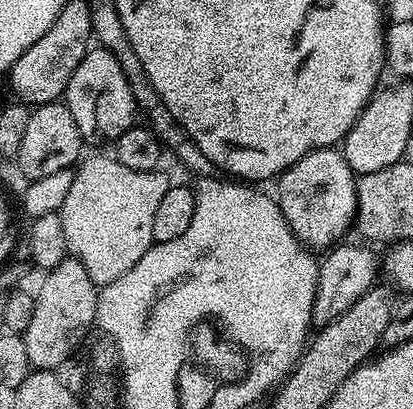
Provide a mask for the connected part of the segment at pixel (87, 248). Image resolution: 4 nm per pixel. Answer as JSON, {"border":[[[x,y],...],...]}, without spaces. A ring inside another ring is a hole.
{"border":[[[114,155],[91,156],[74,169],[73,186],[59,207],[61,227],[65,229],[65,242],[70,255],[85,266],[96,286],[121,278],[125,270],[133,270],[141,254],[150,250],[153,243],[153,214],[165,190],[173,184],[163,170],[142,172],[121,166]]]}

